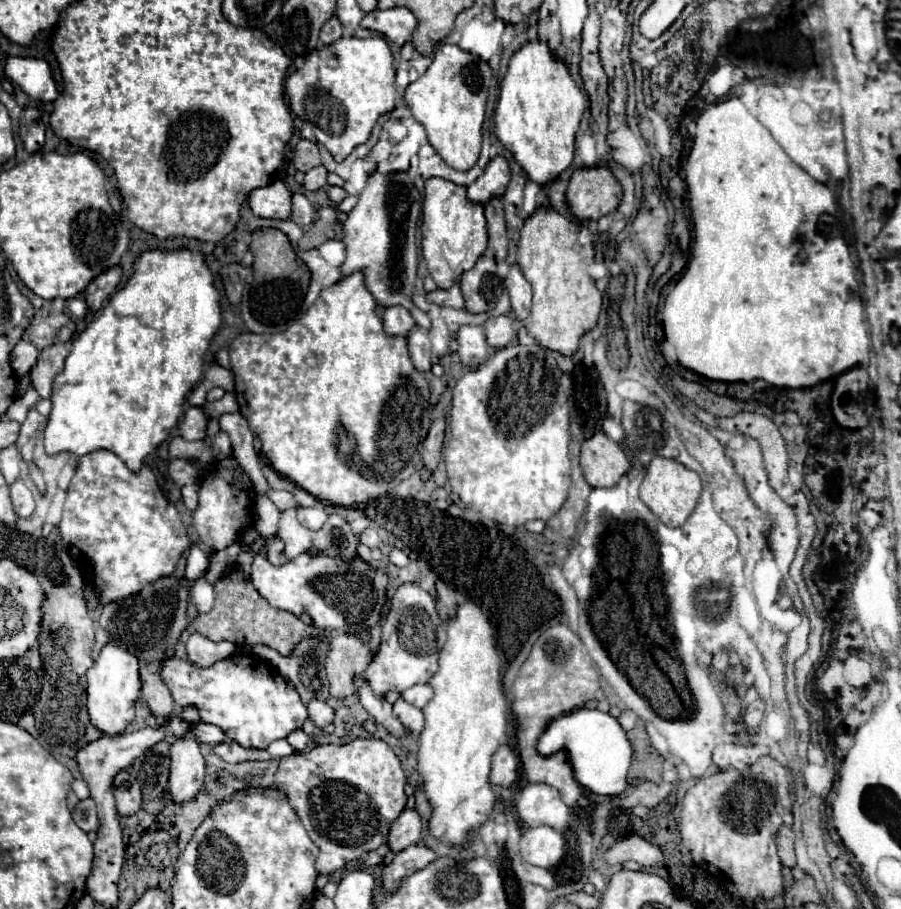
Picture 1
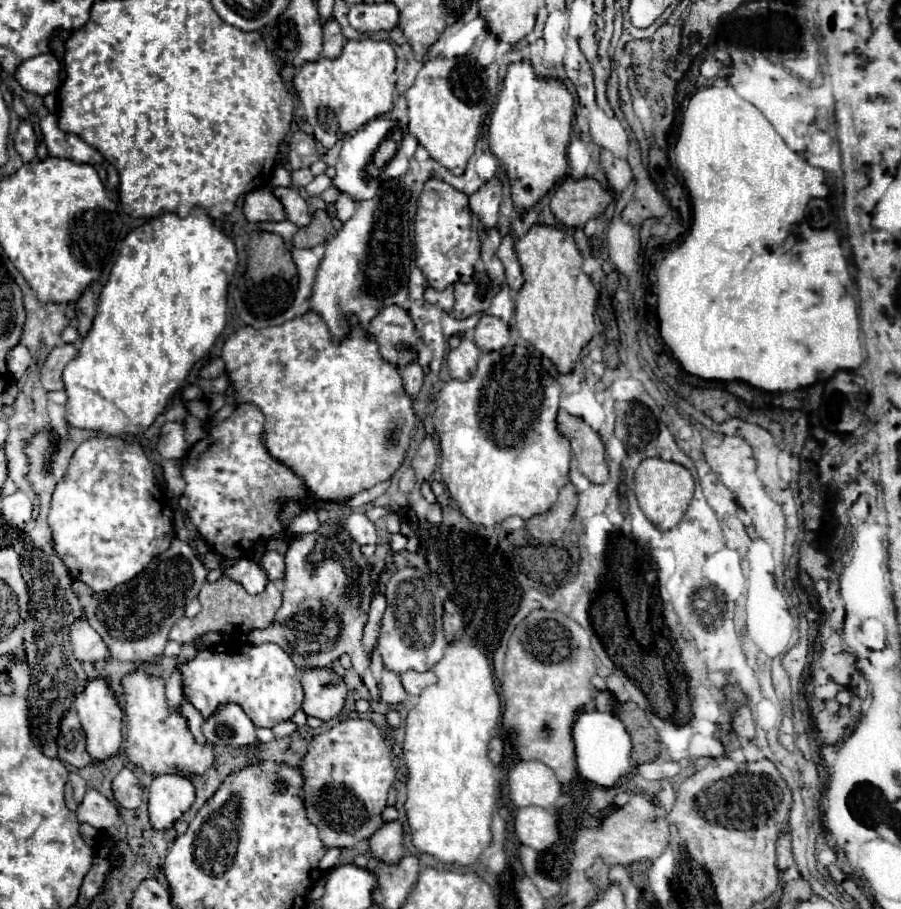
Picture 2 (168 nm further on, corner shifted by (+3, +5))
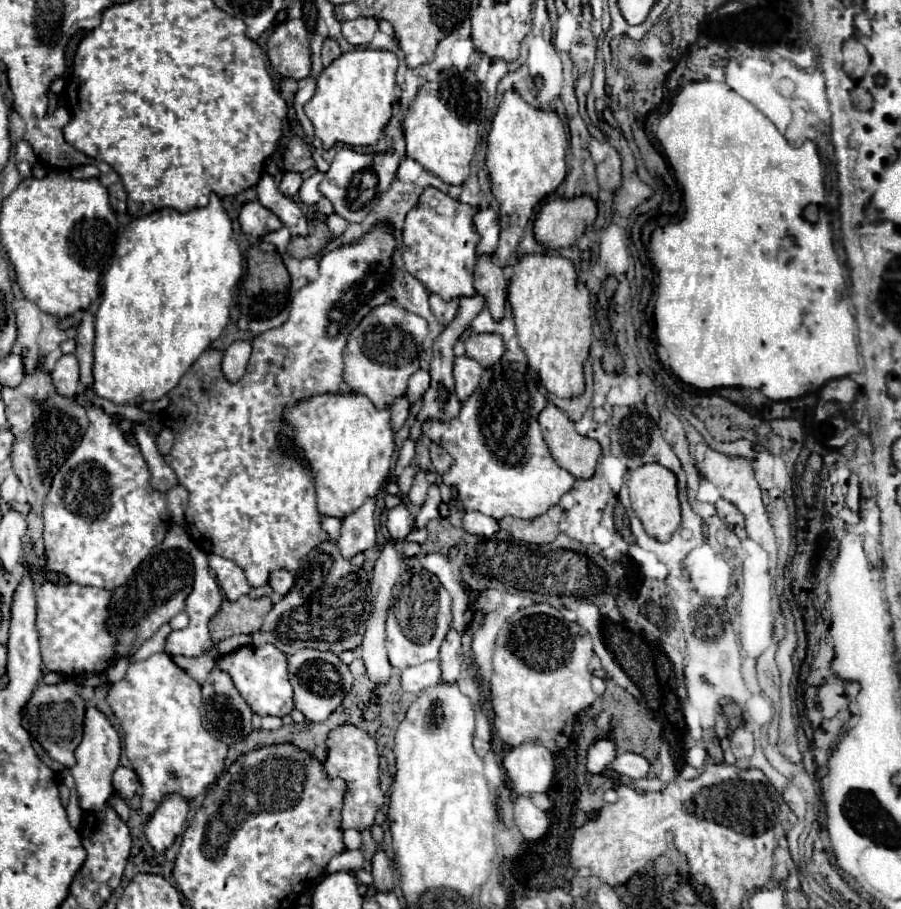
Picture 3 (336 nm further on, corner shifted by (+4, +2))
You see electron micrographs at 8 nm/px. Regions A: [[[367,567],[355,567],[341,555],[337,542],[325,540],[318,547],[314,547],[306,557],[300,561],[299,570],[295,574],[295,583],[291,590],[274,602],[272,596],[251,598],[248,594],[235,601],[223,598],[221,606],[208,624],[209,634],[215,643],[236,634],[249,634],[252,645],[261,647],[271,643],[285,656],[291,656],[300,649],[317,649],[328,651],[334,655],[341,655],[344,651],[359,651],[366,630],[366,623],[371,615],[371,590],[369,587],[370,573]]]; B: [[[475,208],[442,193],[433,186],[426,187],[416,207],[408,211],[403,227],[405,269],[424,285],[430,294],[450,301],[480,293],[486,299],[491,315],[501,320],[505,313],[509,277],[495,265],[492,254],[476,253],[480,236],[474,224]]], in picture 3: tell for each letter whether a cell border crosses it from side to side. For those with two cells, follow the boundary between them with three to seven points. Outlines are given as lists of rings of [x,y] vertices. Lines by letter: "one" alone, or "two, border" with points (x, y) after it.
A: two, border (274, 602), (262, 620), (262, 624), (250, 635)
B: two, border (478, 255), (473, 270), (473, 284), (477, 292)

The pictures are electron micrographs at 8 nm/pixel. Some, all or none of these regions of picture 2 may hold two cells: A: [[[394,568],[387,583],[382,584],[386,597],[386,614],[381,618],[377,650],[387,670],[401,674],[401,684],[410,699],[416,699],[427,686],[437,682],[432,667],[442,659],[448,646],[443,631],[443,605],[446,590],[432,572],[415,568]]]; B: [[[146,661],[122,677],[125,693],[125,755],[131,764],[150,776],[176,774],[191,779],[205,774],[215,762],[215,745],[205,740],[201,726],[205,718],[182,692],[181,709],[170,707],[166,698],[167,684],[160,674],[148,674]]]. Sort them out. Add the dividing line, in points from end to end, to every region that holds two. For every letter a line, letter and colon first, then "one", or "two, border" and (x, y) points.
A: two, border (431, 669), (424, 671), (408, 669), (401, 675)
B: two, border (180, 710), (186, 717), (188, 729), (194, 738), (199, 743), (207, 741)

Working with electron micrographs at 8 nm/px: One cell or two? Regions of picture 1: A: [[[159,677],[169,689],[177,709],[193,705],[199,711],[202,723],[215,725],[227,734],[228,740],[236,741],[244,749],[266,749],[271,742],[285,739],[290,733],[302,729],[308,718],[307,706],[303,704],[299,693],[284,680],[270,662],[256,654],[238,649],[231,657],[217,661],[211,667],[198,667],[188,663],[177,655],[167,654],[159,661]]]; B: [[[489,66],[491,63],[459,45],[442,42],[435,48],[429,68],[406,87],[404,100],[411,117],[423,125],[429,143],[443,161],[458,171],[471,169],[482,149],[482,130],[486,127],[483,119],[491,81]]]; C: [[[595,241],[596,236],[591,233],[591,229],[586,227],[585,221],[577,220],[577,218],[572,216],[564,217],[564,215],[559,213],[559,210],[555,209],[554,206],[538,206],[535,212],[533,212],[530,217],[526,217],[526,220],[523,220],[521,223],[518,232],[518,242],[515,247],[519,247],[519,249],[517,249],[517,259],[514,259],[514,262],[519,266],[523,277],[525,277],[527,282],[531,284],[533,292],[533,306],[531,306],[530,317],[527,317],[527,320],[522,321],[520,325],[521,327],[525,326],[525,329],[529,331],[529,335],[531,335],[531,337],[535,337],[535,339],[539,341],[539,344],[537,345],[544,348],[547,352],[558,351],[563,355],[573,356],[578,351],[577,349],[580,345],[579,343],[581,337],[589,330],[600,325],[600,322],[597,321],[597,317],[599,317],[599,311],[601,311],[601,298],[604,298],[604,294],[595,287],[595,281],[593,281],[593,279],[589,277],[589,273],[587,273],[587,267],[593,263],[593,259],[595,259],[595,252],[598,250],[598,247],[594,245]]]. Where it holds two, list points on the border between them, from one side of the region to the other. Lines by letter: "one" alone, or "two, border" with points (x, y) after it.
A: one
B: one
C: one

